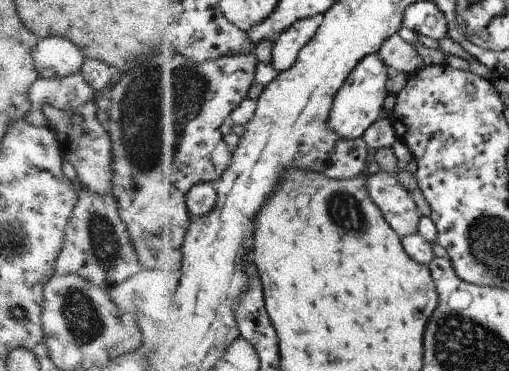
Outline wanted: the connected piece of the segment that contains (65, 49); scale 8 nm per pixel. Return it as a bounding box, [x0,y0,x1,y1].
[34,38,84,79]

